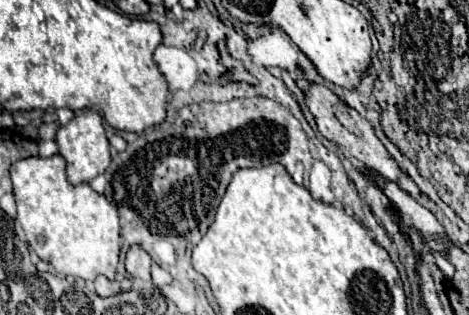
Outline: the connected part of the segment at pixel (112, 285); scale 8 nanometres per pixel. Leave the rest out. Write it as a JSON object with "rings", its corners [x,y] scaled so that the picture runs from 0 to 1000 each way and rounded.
{"rings":[[[211,873],[211,879],[203,886],[203,930],[207,930],[211,943],[241,943],[241,937],[254,930],[254,898],[249,898],[249,892],[232,892],[228,879]]]}

